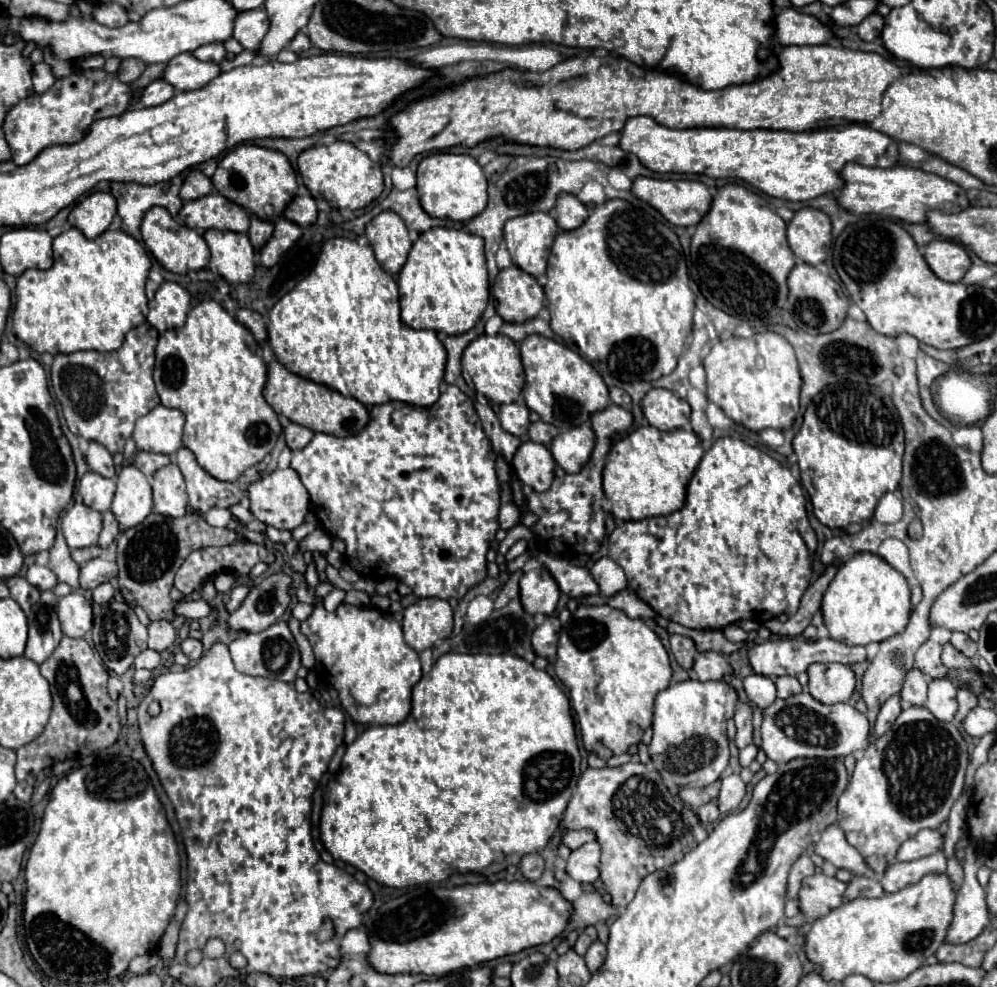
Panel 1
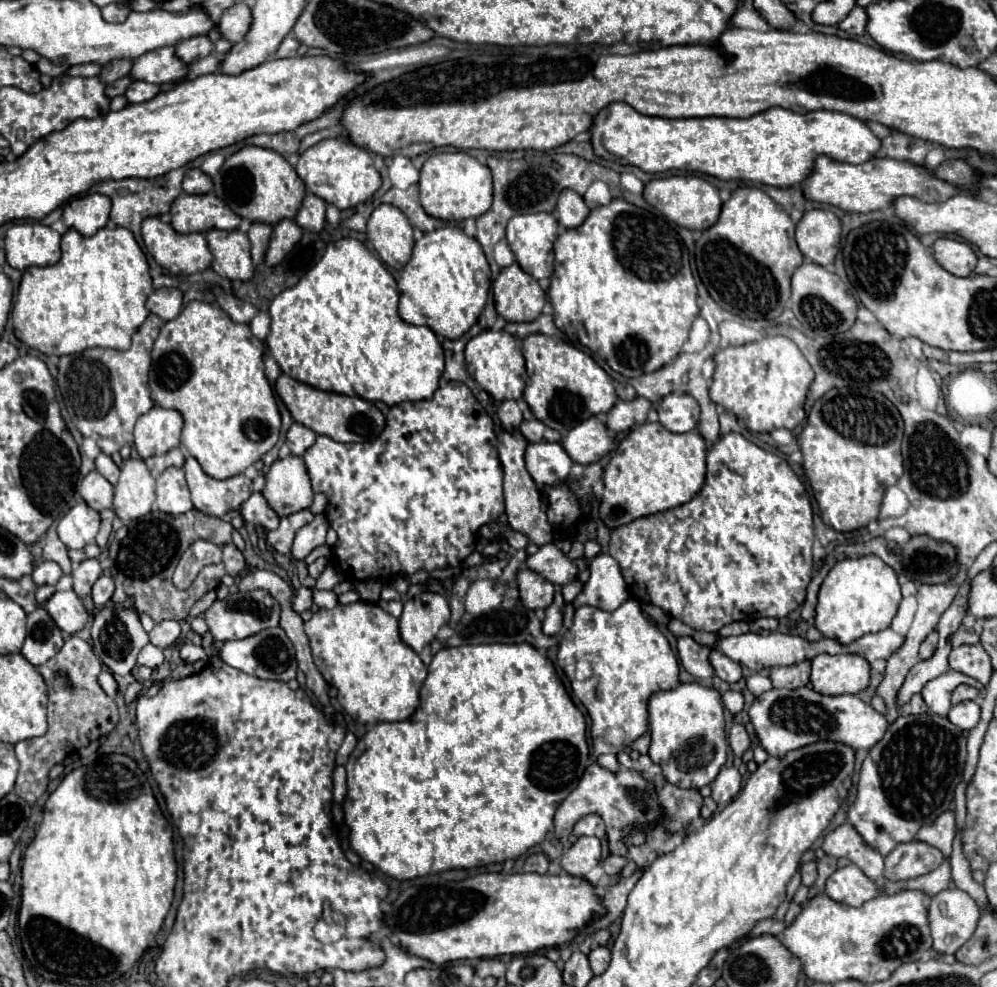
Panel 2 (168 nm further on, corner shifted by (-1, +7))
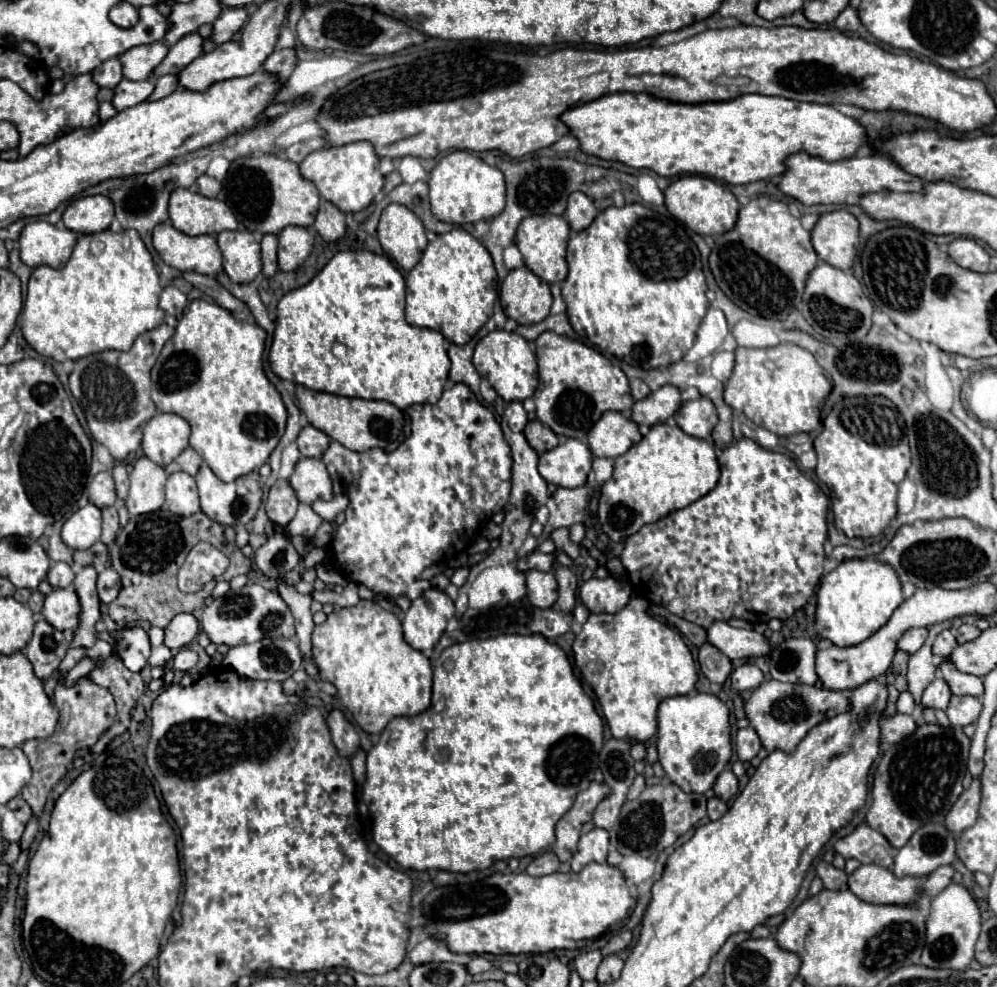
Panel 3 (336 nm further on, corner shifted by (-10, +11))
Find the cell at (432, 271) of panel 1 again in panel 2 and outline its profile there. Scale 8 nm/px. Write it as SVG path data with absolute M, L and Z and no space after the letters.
M440 227L436 231L424 233L420 241L416 241L410 261L400 273L398 279L400 291L400 317L412 325L426 325L434 333L442 337L462 337L480 317L488 293L490 293L490 265L484 257L480 243L474 237L468 237L460 227Z

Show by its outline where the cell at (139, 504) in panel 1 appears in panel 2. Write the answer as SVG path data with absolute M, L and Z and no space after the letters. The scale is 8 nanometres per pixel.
M126 459L122 465L120 479L114 487L116 515L124 523L148 515L156 499L154 485L154 477L150 475L142 459Z

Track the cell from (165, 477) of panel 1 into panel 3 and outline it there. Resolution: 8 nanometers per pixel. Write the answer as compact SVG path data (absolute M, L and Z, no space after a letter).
M171 473L165 485L165 507L173 515L191 517L199 511L199 497L195 479L187 473Z

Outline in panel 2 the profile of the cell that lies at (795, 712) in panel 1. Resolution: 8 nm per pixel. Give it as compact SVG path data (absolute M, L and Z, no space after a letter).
M812 687L800 689L770 689L756 697L750 707L750 721L760 739L760 745L772 757L784 757L788 751L818 743L832 741L852 749L870 749L880 741L886 729L884 717L856 695L820 695Z

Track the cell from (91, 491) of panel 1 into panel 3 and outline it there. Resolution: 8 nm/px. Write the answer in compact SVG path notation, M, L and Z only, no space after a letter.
M109 471L97 473L89 483L89 503L103 509L103 507L115 505L115 501L117 501L117 495L115 495L115 485L113 485L111 473Z

